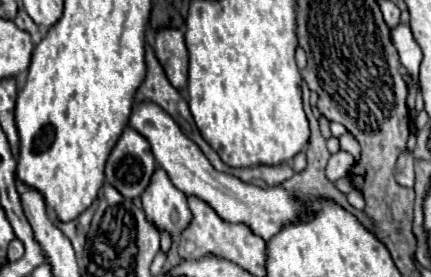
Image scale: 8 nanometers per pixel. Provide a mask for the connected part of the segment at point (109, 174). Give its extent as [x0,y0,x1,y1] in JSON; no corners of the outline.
[104,126,156,198]

